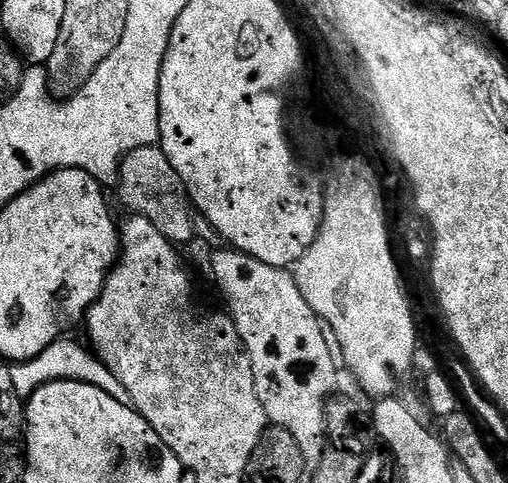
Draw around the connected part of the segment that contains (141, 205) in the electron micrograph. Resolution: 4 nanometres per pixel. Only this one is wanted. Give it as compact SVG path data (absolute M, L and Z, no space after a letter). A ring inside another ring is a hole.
M156 145L153 147L142 147L136 151L130 151L123 158L123 166L117 184L119 199L128 207L128 212L145 217L167 238L170 243L182 245L187 243L195 235L195 219L191 200L187 197L187 190L173 165L169 165L169 157L165 157L162 147Z

